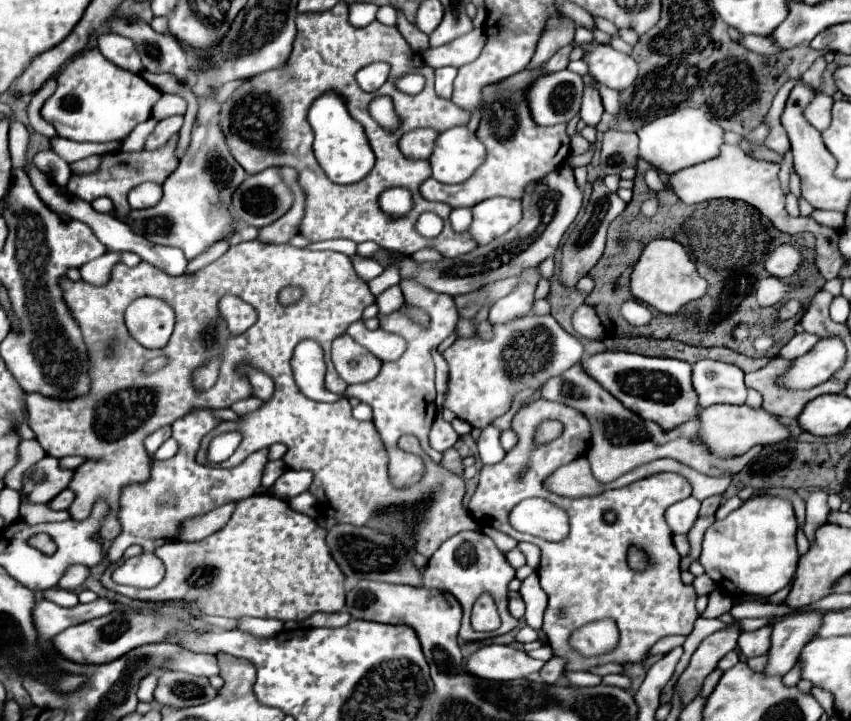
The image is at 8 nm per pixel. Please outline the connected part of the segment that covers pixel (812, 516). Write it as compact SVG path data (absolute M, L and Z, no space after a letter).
M816 490L808 496L806 500L806 524L804 524L804 534L810 540L810 544L814 542L814 534L818 530L820 524L828 522L828 506L826 506L826 498L828 494L824 490Z

